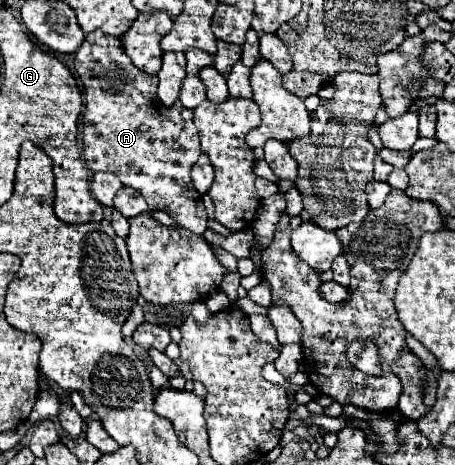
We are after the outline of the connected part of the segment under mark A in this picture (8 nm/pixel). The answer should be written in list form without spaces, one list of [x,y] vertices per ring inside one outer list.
[[[98,30],[86,34],[82,46],[76,50],[74,66],[76,66],[76,72],[78,72],[78,76],[80,76],[80,80],[82,80],[82,86],[84,86],[84,110],[86,110],[86,112],[84,112],[84,116],[82,116],[82,156],[84,156],[86,166],[88,166],[90,170],[96,170],[96,172],[98,172],[98,170],[100,170],[100,172],[116,172],[116,176],[122,180],[122,184],[136,188],[136,190],[144,196],[144,200],[148,202],[148,206],[150,206],[152,210],[166,210],[166,212],[170,214],[170,218],[172,218],[176,224],[180,224],[182,228],[186,228],[186,230],[190,230],[190,232],[196,232],[196,234],[204,234],[206,228],[208,228],[208,212],[206,212],[206,208],[204,208],[204,204],[202,204],[202,195],[196,192],[196,188],[194,188],[194,184],[192,184],[192,180],[190,180],[190,168],[192,168],[192,164],[198,160],[198,156],[202,154],[202,150],[200,150],[200,140],[198,140],[198,130],[196,130],[194,120],[192,120],[192,118],[194,118],[194,112],[188,110],[188,108],[182,108],[182,106],[166,108],[164,104],[160,104],[160,100],[158,100],[158,96],[156,96],[156,76],[150,76],[150,74],[138,70],[138,68],[132,64],[132,60],[130,60],[130,58],[124,54],[124,50],[122,50],[120,38],[106,36],[104,32],[98,32]]]

